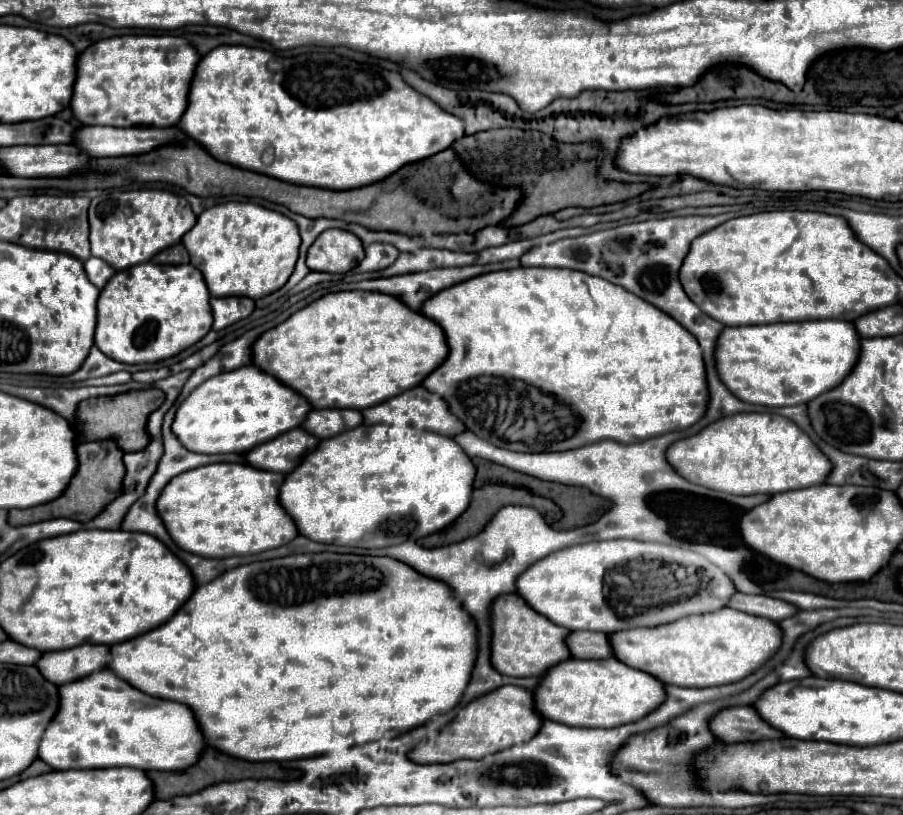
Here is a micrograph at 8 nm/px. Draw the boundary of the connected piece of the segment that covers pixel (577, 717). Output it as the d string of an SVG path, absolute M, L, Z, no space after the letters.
M616 657L600 661L572 659L548 671L534 695L536 709L544 719L552 719L572 727L612 729L638 721L646 713L650 713L650 709L658 709L664 703L664 683L656 681L640 669L624 665Z

